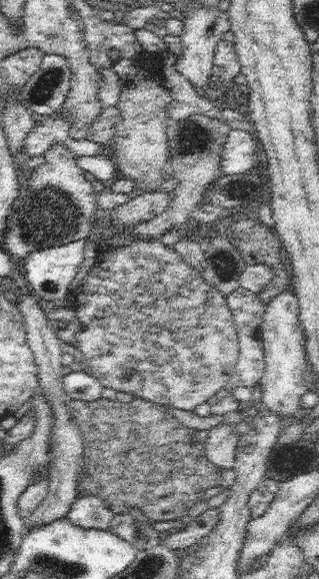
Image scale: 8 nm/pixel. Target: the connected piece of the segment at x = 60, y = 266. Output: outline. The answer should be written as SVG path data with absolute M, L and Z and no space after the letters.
M82 242L31 252L23 260L26 272L24 283L37 298L59 303L68 295L69 285L83 261Z

